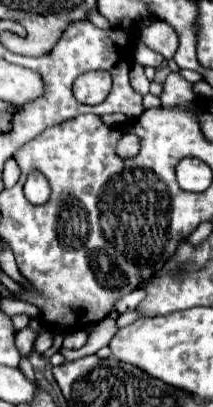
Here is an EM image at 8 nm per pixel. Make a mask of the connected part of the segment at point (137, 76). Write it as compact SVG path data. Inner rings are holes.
M135 64L133 66L133 70L131 70L131 86L135 88L135 92L141 92L141 96L145 96L147 92L149 92L149 80L147 80L147 76L143 74L143 66L139 66L139 64Z

